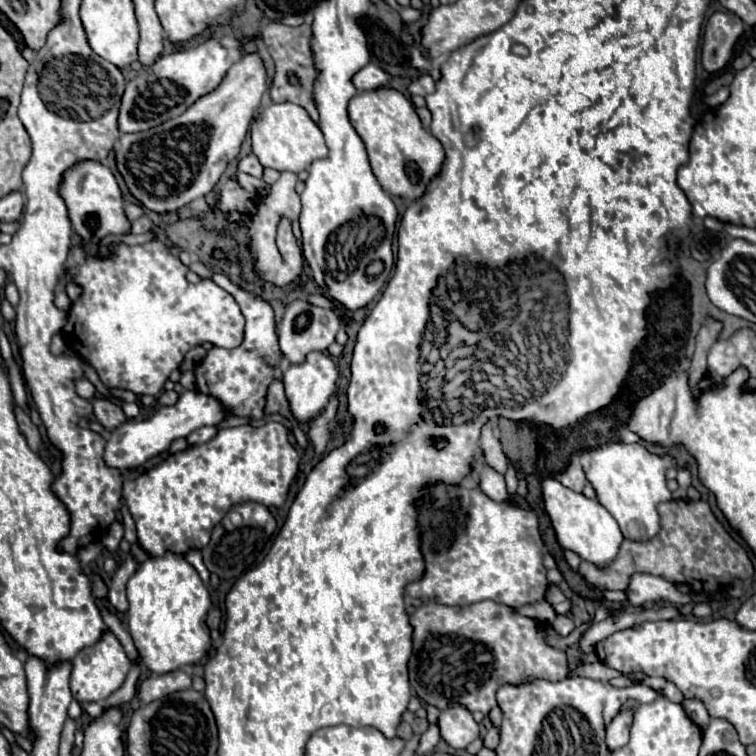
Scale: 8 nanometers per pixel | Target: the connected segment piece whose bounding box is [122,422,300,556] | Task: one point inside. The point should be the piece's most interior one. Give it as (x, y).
(175, 506)

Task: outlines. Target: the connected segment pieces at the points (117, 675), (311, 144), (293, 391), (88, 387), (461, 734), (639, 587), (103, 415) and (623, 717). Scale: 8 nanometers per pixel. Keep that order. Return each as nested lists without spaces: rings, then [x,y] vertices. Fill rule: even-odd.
[[[112,632],[104,634],[104,638],[100,642],[96,642],[94,646],[82,648],[82,652],[78,652],[72,660],[72,676],[70,676],[70,690],[72,696],[80,702],[80,704],[88,704],[88,702],[102,702],[106,700],[112,692],[116,692],[124,680],[126,674],[130,670],[132,662],[126,656],[126,652],[122,650],[120,642],[116,640],[116,636]]]
[[[282,102],[282,104],[272,104],[264,108],[252,122],[250,126],[252,134],[252,152],[260,160],[264,168],[274,168],[278,172],[302,172],[308,170],[314,160],[326,158],[328,148],[324,144],[322,130],[312,122],[308,112],[292,102]]]
[[[312,352],[306,356],[306,362],[288,366],[284,372],[284,390],[292,420],[300,424],[308,424],[312,418],[316,418],[328,404],[330,394],[336,390],[336,380],[338,380],[338,368],[326,352]]]
[[[80,378],[80,380],[76,382],[76,392],[78,392],[82,398],[92,400],[94,394],[96,394],[96,388],[92,386],[92,382],[90,382],[88,378]]]
[[[452,706],[440,712],[438,720],[442,738],[456,750],[466,748],[472,740],[480,736],[480,726],[464,706]]]
[[[634,574],[626,592],[632,606],[640,606],[644,602],[668,602],[672,606],[694,602],[690,594],[680,592],[672,582],[652,574]]]
[[[96,396],[96,398],[92,400],[92,404],[94,404],[94,416],[96,416],[96,420],[98,420],[102,426],[106,426],[106,430],[114,430],[116,426],[120,426],[122,422],[128,420],[128,418],[124,416],[122,408],[120,408],[116,402],[108,400],[108,398]]]
[[[622,710],[606,728],[606,744],[608,750],[616,750],[622,748],[628,742],[628,732],[630,732],[630,724],[632,724],[632,710]]]

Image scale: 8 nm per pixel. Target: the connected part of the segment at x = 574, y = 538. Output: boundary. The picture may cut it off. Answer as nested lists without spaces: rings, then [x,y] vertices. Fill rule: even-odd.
[[[554,478],[542,480],[542,494],[546,512],[556,530],[556,538],[564,550],[576,552],[582,560],[592,562],[596,568],[606,568],[606,564],[614,562],[624,536],[616,520],[610,516],[610,512],[606,512],[606,508],[602,508],[602,504],[598,504],[598,500],[588,500],[584,494],[562,486]]]

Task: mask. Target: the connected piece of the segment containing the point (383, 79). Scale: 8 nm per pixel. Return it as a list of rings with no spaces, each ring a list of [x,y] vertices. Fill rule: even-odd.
[[[366,64],[366,68],[360,68],[354,74],[354,86],[358,92],[388,86],[388,80],[390,80],[390,76],[382,68],[378,68],[376,64]]]

